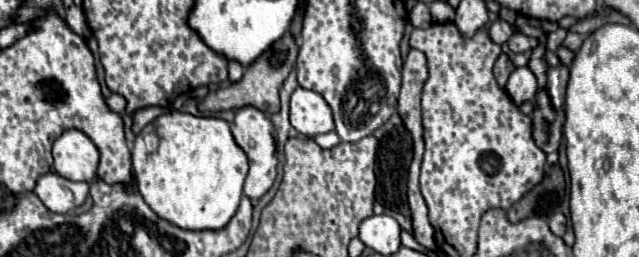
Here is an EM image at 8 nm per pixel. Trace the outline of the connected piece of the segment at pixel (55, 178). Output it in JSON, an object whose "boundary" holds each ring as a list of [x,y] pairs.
{"boundary":[[[46,173],[38,179],[34,193],[52,213],[68,213],[88,197],[88,183],[74,183],[58,173]]]}

